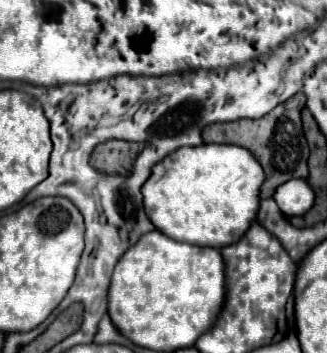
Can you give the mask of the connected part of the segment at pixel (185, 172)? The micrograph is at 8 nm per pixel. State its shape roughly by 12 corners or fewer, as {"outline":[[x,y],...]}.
{"outline":[[239,145],[181,147],[143,205],[171,239],[239,241],[265,173]]}

